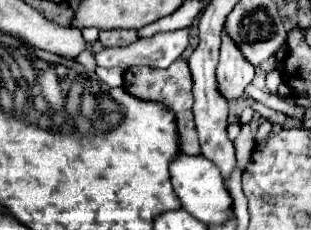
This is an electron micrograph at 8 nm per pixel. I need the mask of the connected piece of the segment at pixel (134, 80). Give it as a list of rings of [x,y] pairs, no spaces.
[[[182,58],[176,60],[170,68],[166,70],[158,70],[158,68],[148,68],[148,66],[134,66],[128,68],[124,72],[124,88],[140,98],[140,100],[154,100],[154,102],[162,102],[168,108],[172,108],[176,112],[176,124],[178,124],[178,134],[180,134],[180,148],[184,154],[196,156],[200,154],[200,144],[198,144],[198,134],[194,128],[194,116],[192,116],[192,104],[194,104],[194,96],[192,96],[192,76],[190,76],[190,68],[188,62],[184,62]]]

